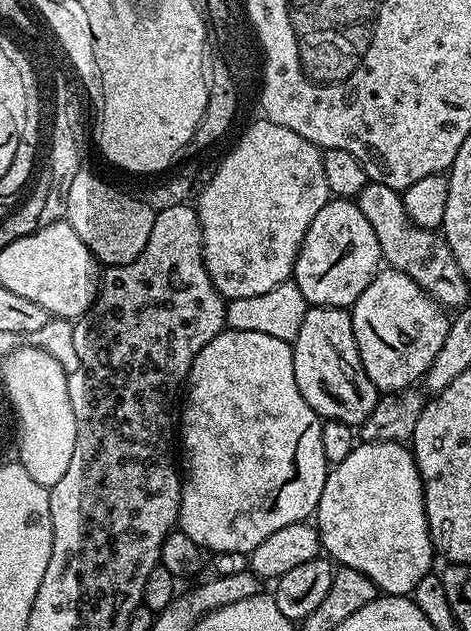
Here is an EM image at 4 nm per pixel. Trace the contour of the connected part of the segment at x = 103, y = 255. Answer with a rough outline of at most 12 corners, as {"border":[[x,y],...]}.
{"border":[[82,168],[65,218],[98,263],[131,264],[155,211]]}

